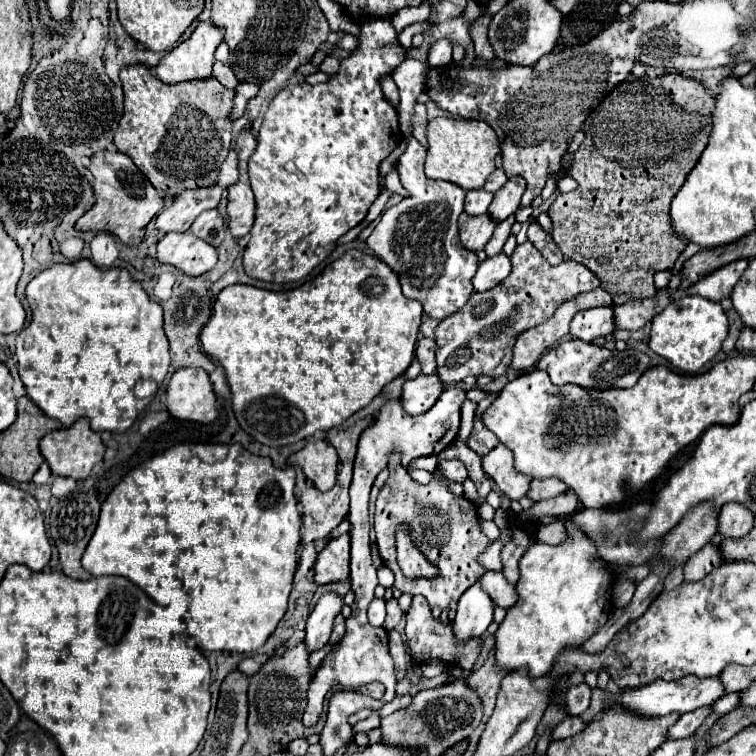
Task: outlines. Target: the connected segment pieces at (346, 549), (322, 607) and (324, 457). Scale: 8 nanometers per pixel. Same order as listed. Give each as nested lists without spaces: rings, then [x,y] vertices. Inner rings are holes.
[[[350,533],[332,539],[314,565],[314,581],[318,585],[344,583],[350,579]]]
[[[326,593],[320,597],[318,605],[314,607],[314,611],[310,613],[310,617],[306,621],[304,645],[306,645],[308,653],[314,653],[328,643],[330,633],[332,633],[332,621],[334,621],[336,613],[340,613],[342,605],[344,605],[344,601],[336,593]]]
[[[328,441],[308,443],[304,449],[292,455],[292,463],[300,465],[304,475],[314,483],[316,489],[332,489],[338,475],[338,455]]]

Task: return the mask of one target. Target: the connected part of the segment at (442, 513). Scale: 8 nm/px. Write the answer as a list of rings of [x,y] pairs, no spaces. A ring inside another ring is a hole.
[[[390,461],[388,465],[390,477],[386,485],[382,487],[378,501],[376,501],[376,513],[374,513],[374,529],[376,529],[376,543],[380,549],[380,555],[384,559],[384,565],[388,565],[394,575],[394,587],[402,593],[410,595],[422,595],[428,599],[430,607],[448,609],[452,601],[458,601],[460,595],[478,581],[480,573],[486,569],[476,561],[478,555],[488,547],[490,539],[480,531],[478,527],[478,513],[476,507],[466,497],[452,495],[444,485],[430,483],[408,483],[408,471],[398,463]],[[400,521],[412,521],[412,529],[416,533],[416,543],[420,543],[420,549],[428,553],[430,561],[434,561],[440,567],[438,579],[416,579],[408,581],[400,573],[396,565],[396,539],[394,529]]]

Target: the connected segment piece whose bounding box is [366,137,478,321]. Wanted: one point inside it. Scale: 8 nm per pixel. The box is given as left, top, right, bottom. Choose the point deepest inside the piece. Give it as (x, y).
(418, 238)

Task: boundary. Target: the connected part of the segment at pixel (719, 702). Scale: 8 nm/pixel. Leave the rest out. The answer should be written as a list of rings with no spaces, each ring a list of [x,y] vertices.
[[[726,693],[726,695],[722,695],[722,697],[716,699],[710,707],[712,707],[712,711],[718,713],[718,715],[724,715],[724,713],[732,711],[732,709],[736,707],[736,693]]]

